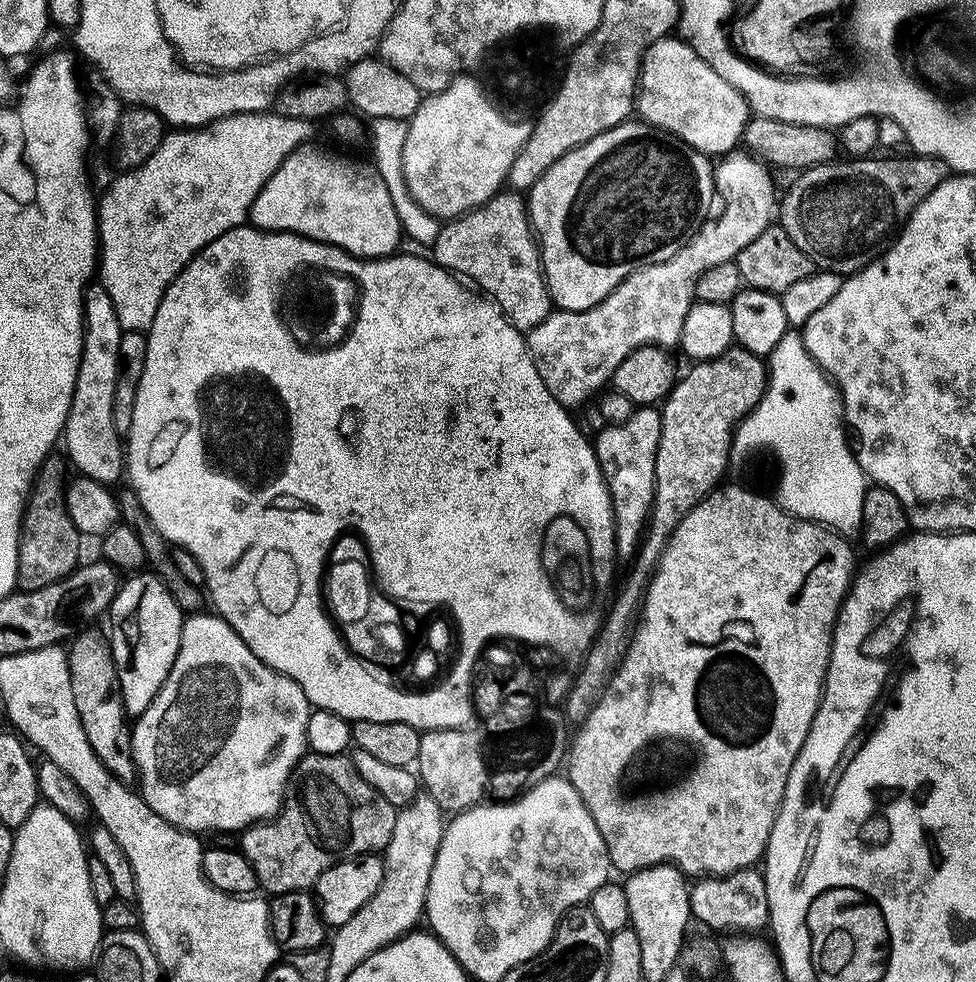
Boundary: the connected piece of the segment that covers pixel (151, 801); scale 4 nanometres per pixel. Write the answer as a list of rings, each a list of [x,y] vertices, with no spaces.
[[[189,615],[185,619],[180,653],[174,662],[174,670],[170,670],[170,678],[166,678],[166,682],[162,686],[158,698],[154,698],[150,710],[146,710],[146,714],[142,714],[135,721],[136,726],[134,724],[131,729],[133,760],[136,763],[139,791],[150,806],[150,810],[154,810],[154,814],[166,818],[166,822],[170,822],[176,828],[181,828],[183,832],[193,834],[236,832],[235,834],[240,834],[280,815],[292,773],[296,771],[301,760],[309,751],[308,723],[314,709],[312,703],[306,698],[302,686],[298,686],[290,678],[280,676],[275,670],[268,668],[254,654],[254,650],[250,650],[250,646],[246,646],[246,642],[242,642],[242,638],[228,623],[220,619],[219,615],[211,615]]]

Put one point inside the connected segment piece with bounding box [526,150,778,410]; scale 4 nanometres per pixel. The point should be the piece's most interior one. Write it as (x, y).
(577, 353)

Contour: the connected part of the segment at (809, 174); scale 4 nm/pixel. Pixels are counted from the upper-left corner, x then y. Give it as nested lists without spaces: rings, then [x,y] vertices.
[[[909,155],[909,160],[876,160],[877,158],[855,159],[848,164],[833,162],[818,165],[807,171],[801,171],[792,189],[783,193],[778,208],[779,227],[790,234],[794,246],[810,258],[821,272],[833,272],[843,278],[856,276],[866,270],[875,260],[884,255],[885,245],[880,245],[888,236],[892,224],[896,230],[903,229],[908,220],[950,178],[946,162],[935,160],[933,156]]]

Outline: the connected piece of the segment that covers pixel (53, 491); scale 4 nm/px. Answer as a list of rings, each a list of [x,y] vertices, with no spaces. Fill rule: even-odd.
[[[53,454],[40,468],[28,507],[24,509],[24,525],[20,527],[19,587],[25,593],[62,583],[81,567],[80,543],[82,537],[68,513],[68,485],[70,464],[63,455]]]

